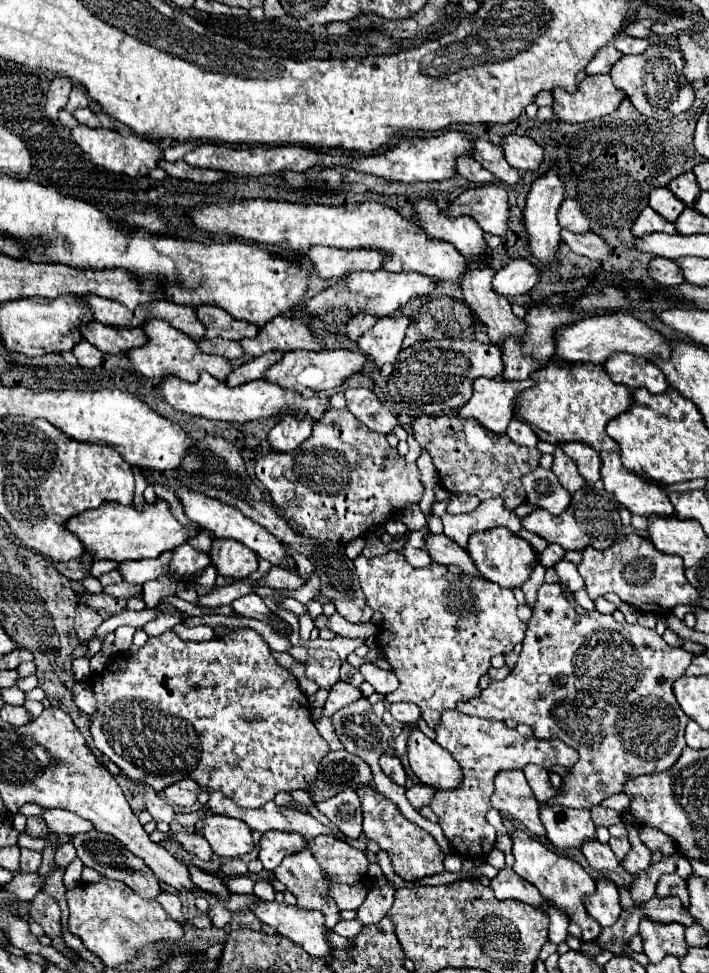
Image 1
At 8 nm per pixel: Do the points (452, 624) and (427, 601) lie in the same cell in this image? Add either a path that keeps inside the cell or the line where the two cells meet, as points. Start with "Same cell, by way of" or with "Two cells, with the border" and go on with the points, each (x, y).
Same cell, by way of (437, 616)

